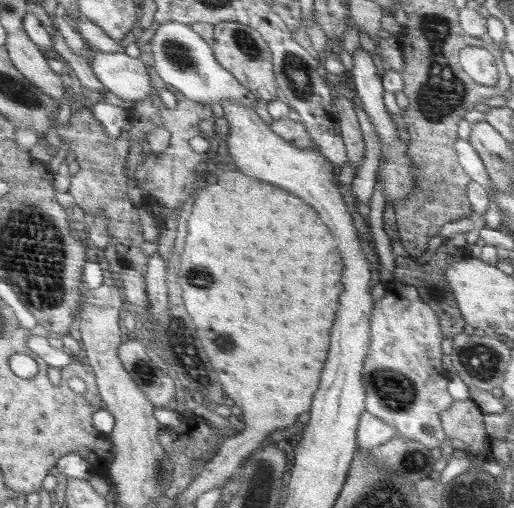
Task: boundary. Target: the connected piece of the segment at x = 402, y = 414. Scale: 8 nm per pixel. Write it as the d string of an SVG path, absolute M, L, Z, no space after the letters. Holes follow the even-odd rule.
M389 282L386 283L385 296L374 304L370 329L371 350L363 370L364 385L367 388L366 411L391 424L400 438L420 441L430 449L448 444L442 425L442 413L455 404L456 400L448 394L450 375L449 371L444 370L444 332L436 312L419 297L412 285L396 287L394 282ZM424 426L434 428L434 433L424 433Z

